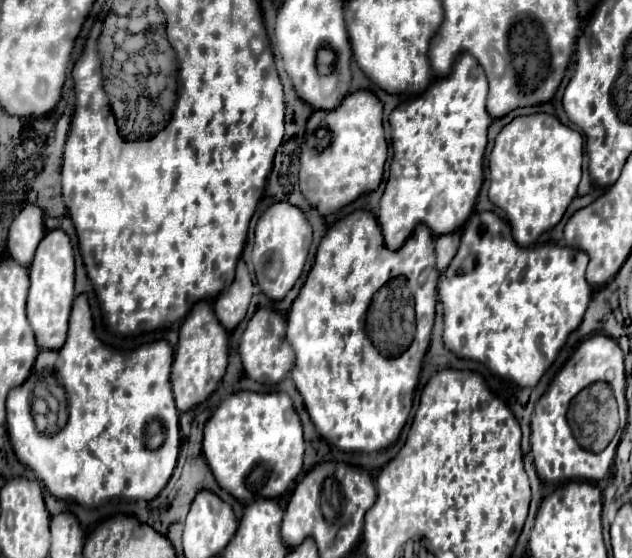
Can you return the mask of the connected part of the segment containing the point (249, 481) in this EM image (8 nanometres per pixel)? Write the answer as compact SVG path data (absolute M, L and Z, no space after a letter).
M236 391L220 401L204 425L204 457L220 487L240 503L280 497L302 471L304 437L292 399L282 393Z

